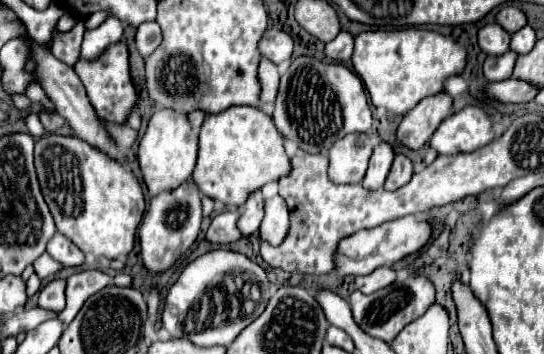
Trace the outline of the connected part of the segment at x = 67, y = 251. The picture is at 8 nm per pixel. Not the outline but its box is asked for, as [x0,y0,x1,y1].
[47,232,85,268]

